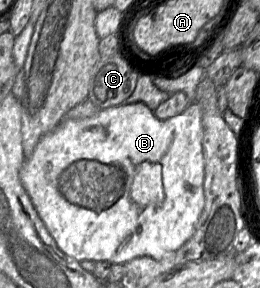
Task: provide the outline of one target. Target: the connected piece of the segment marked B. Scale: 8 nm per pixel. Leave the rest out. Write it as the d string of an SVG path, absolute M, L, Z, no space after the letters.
M125 102L119 106L101 109L94 117L77 120L63 119L53 131L45 134L39 140L31 157L24 160L20 169L20 181L56 245L66 255L79 262L94 260L107 261L111 264L125 264L142 256L162 260L166 256L174 254L193 236L204 209L205 165L202 142L202 108L197 102L191 102L181 114L166 120L158 119L154 111L142 102Z

